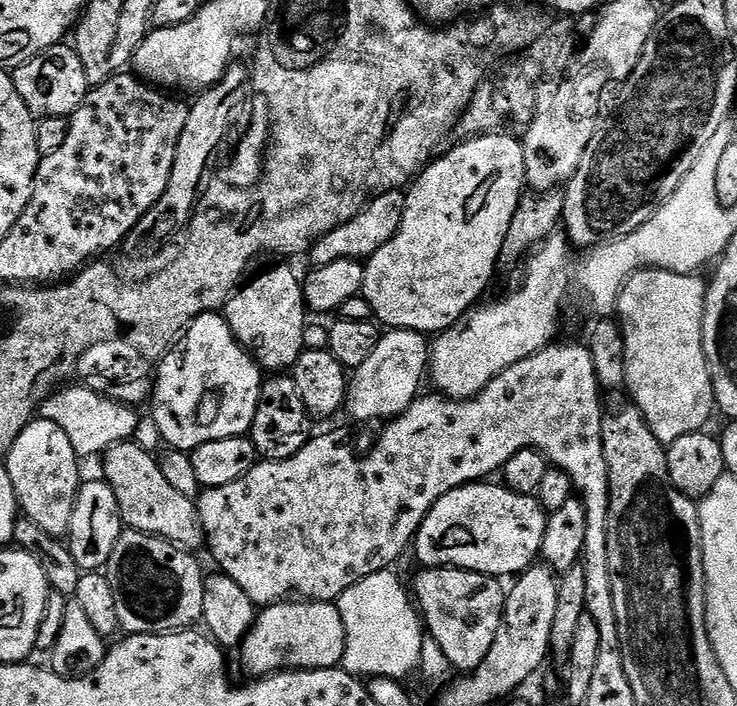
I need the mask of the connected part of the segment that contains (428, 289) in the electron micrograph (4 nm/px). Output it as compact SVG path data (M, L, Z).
M503 131L489 132L487 135L476 136L472 139L461 139L459 143L447 149L443 154L437 155L415 177L414 183L407 189L404 198L404 217L400 232L382 246L373 256L368 257L364 264L364 287L362 295L366 302L370 302L370 310L373 317L385 329L401 328L402 330L414 330L425 334L439 334L456 327L477 307L480 295L488 288L492 275L496 272L496 263L502 260L504 243L506 242L506 230L510 230L510 222L514 222L514 210L518 210L520 197L526 188L526 173L524 171L524 146L519 139L512 136L503 136Z

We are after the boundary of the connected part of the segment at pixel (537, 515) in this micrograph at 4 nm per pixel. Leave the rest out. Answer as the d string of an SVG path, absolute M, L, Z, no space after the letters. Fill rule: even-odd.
M477 482L450 490L426 514L422 526L416 531L414 552L424 568L465 568L487 576L505 578L523 574L537 563L542 538L546 538L549 513L545 512L535 495L523 496L512 492L503 483Z

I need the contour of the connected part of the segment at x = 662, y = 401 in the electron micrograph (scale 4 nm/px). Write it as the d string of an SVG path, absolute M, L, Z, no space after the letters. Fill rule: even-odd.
M641 268L624 284L616 304L618 323L624 334L624 383L627 391L632 391L631 403L644 416L654 438L665 446L686 434L701 431L716 408L716 395L702 338L708 293L705 277L702 277L700 274L679 276L661 268Z

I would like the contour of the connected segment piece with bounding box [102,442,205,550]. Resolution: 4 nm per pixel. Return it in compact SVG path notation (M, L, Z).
M125 442L109 448L103 453L102 460L103 479L114 490L114 498L118 498L120 519L131 531L161 536L189 550L196 550L199 544L201 547L205 543L197 501L170 486L160 469L160 460L153 453L135 442Z

